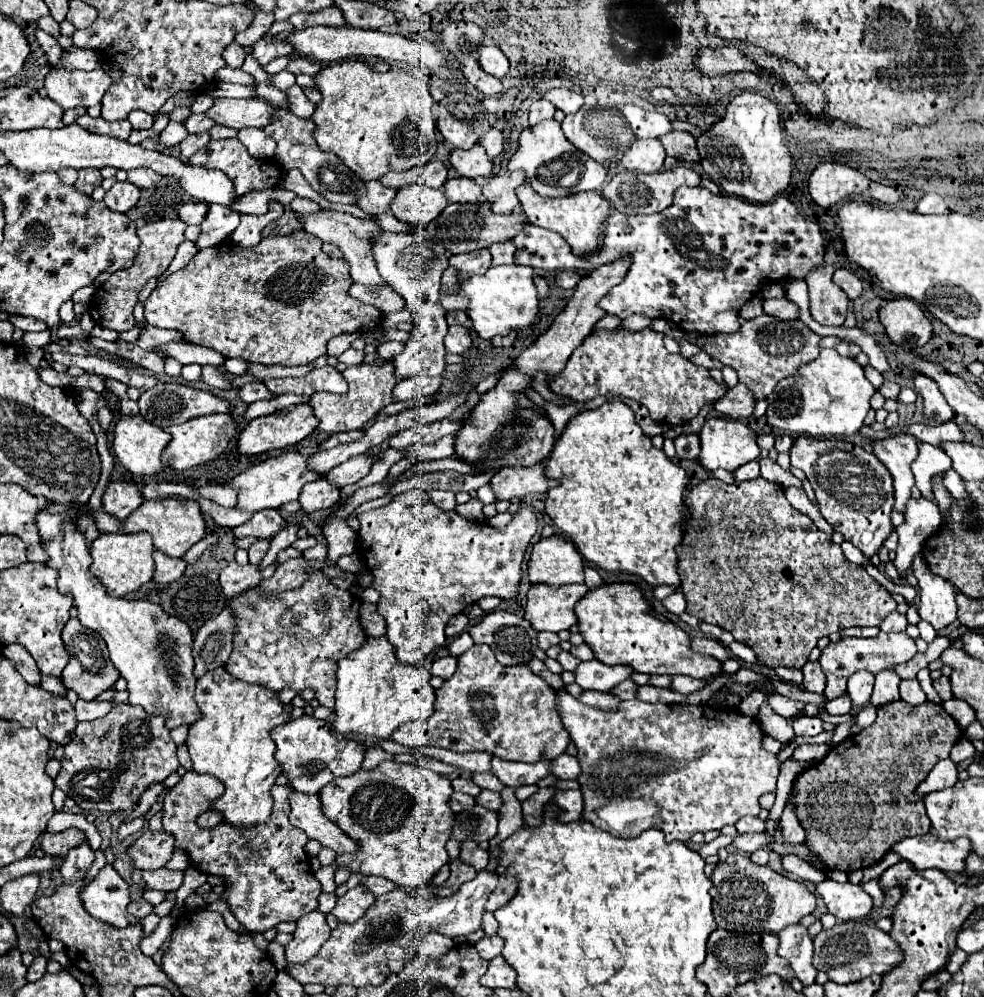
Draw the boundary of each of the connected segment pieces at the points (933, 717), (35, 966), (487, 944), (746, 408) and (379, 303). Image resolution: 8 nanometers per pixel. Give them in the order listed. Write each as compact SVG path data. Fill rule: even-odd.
M895 701L877 707L877 719L871 727L857 735L849 735L841 745L833 747L825 759L817 765L807 767L793 783L789 793L789 803L795 805L797 819L807 831L805 847L815 859L819 859L825 873L843 871L851 873L857 869L871 867L889 853L891 845L901 837L925 835L929 831L927 813L923 799L915 797L915 787L927 777L937 761L947 759L951 747L963 737L963 731L955 719L939 703L925 701L913 707L905 701Z
M39 955L39 957L35 957L35 961L31 963L31 967L29 967L29 971L27 971L27 981L37 981L37 979L41 979L45 973L47 973L47 959Z
M495 935L495 937L483 937L483 939L475 945L475 949L479 951L479 955L481 955L483 959L491 961L491 959L495 959L497 955L501 955L501 951L503 951L503 939L501 939L499 935Z
M737 383L713 407L717 413L729 419L747 419L755 407L755 399L753 393L743 383Z
M355 283L355 285L351 285L349 293L351 293L351 297L381 309L383 315L395 313L395 311L403 309L403 305L405 305L403 297L399 293L395 293L393 289L389 289L387 283L381 283L381 285L357 285Z

